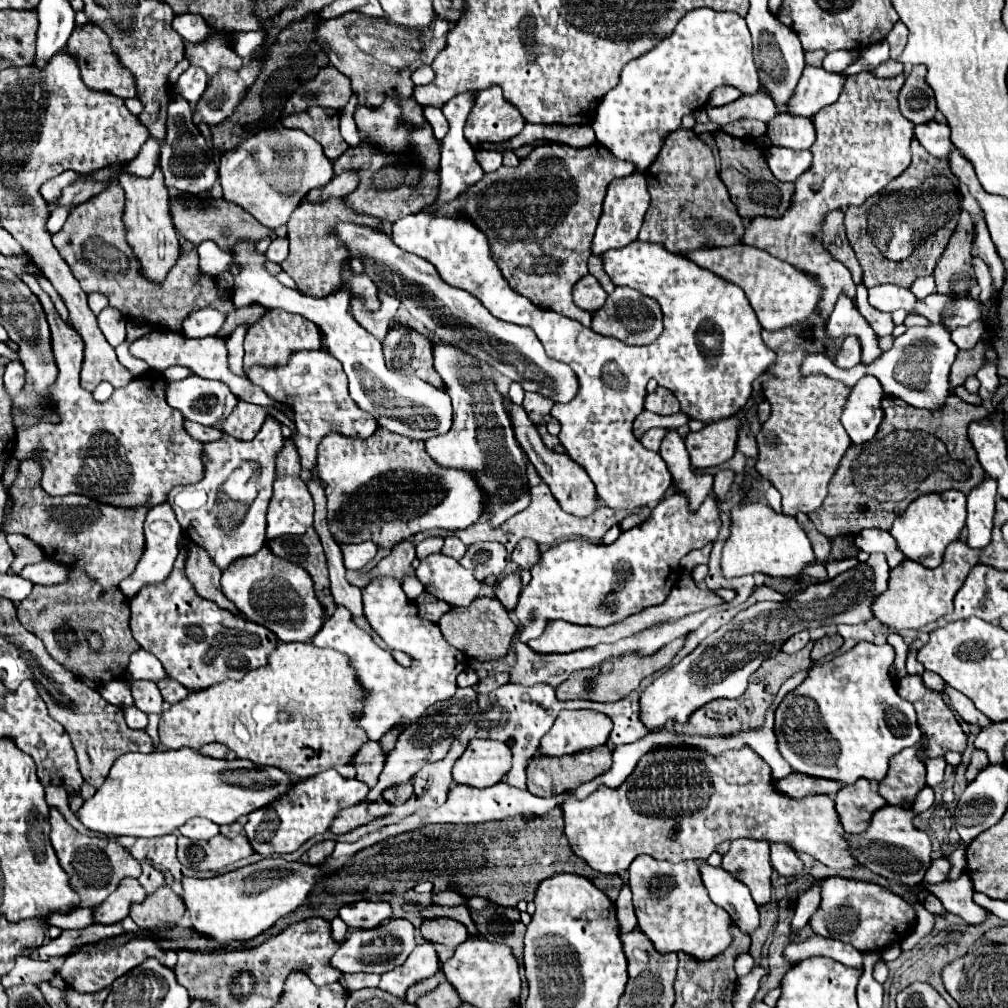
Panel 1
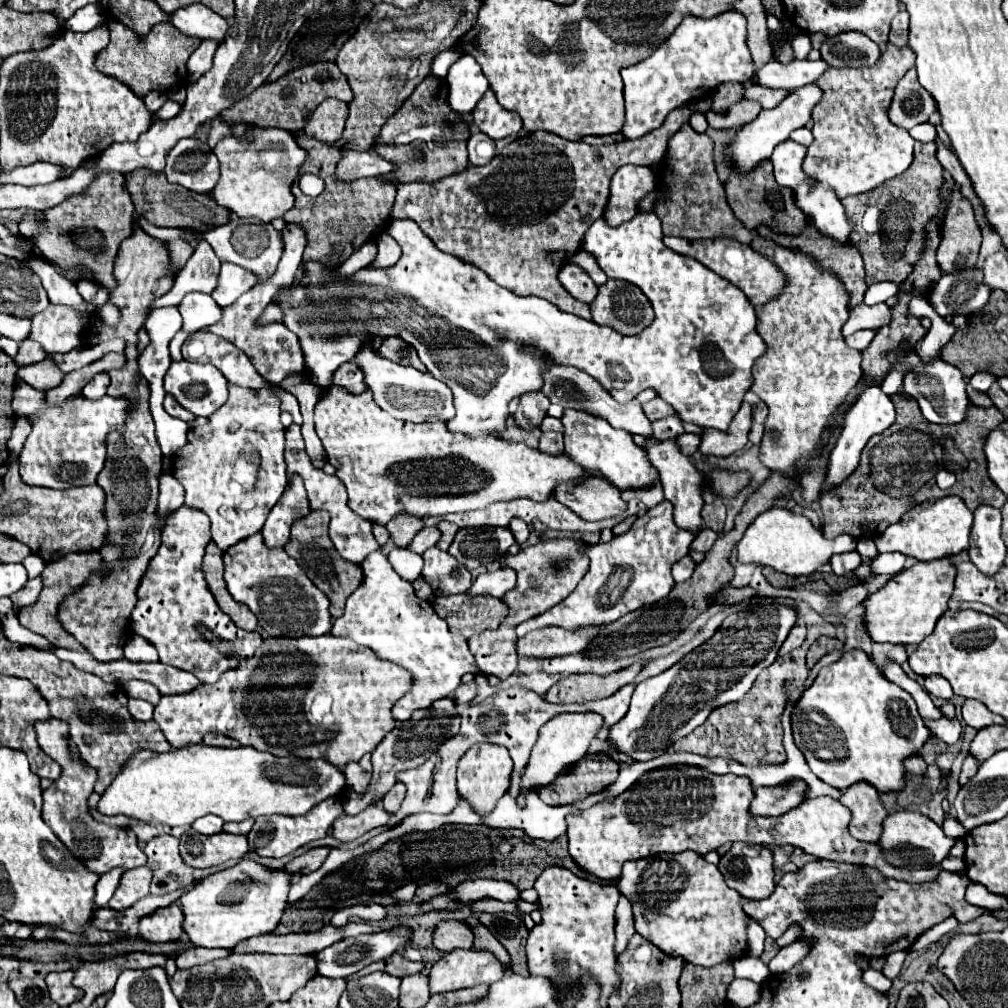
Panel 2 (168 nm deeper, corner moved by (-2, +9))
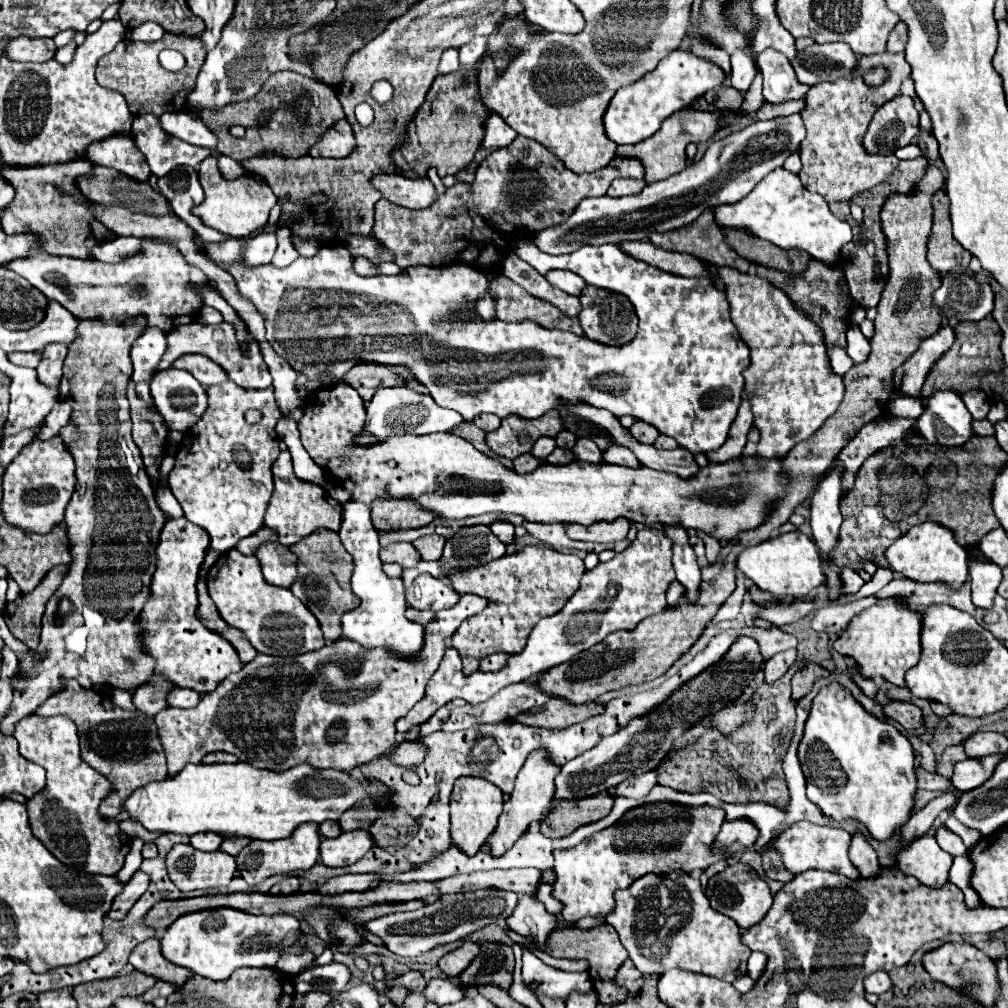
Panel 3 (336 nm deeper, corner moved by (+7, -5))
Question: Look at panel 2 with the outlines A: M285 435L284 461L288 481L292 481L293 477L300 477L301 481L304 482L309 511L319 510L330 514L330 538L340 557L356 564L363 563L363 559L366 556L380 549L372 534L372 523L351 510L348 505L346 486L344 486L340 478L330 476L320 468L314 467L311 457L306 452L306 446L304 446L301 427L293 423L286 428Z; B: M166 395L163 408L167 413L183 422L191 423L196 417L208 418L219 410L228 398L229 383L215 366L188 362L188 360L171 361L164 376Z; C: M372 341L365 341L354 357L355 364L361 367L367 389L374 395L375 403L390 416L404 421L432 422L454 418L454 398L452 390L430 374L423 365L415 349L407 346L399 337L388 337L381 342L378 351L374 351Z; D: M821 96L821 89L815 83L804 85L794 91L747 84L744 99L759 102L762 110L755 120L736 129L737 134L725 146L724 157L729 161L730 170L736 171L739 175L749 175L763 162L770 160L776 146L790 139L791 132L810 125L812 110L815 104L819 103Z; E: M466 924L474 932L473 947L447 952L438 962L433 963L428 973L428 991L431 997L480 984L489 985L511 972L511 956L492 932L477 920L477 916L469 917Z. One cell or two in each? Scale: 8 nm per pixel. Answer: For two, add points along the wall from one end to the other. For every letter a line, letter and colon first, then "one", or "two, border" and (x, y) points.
A: one
B: two, border (166, 393), (170, 393), (180, 405), (196, 416)
C: two, border (378, 351), (382, 357), (391, 361), (403, 365), (411, 365), (420, 371), (427, 372)
D: two, border (791, 91), (785, 99), (774, 107), (762, 109)
E: two, border (473, 946), (475, 949), (488, 950), (509, 972)

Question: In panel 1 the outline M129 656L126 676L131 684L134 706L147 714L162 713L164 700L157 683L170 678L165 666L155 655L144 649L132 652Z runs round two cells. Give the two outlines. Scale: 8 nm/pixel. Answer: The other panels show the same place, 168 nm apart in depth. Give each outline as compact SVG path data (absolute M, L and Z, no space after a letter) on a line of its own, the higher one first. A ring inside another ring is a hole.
M139 649L129 656L129 666L126 666L126 676L129 681L146 680L158 683L170 678L161 661L148 651Z
M130 680L130 684L135 707L147 714L162 713L164 700L157 683L146 680Z

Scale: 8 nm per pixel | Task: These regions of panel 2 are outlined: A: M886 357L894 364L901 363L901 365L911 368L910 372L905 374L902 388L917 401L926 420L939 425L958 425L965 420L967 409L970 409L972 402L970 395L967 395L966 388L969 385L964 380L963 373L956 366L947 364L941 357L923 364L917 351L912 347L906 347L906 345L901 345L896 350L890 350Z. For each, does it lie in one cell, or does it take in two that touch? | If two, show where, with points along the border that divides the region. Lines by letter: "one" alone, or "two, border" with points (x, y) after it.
A: one

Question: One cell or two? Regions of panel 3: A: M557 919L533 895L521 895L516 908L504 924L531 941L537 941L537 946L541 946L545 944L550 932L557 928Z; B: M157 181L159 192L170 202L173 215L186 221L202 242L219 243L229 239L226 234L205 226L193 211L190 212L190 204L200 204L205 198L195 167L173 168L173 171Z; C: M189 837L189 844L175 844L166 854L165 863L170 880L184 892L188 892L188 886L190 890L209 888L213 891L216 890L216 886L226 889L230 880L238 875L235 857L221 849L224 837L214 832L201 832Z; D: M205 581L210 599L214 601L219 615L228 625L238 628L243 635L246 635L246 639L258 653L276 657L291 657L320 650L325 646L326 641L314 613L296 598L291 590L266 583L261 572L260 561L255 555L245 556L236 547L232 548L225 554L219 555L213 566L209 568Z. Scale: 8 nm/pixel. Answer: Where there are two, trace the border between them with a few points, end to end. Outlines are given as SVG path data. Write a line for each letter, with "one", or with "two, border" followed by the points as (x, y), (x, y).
A: one
B: one
C: two, border (189, 844), (195, 849), (202, 851), (220, 849)
D: one

